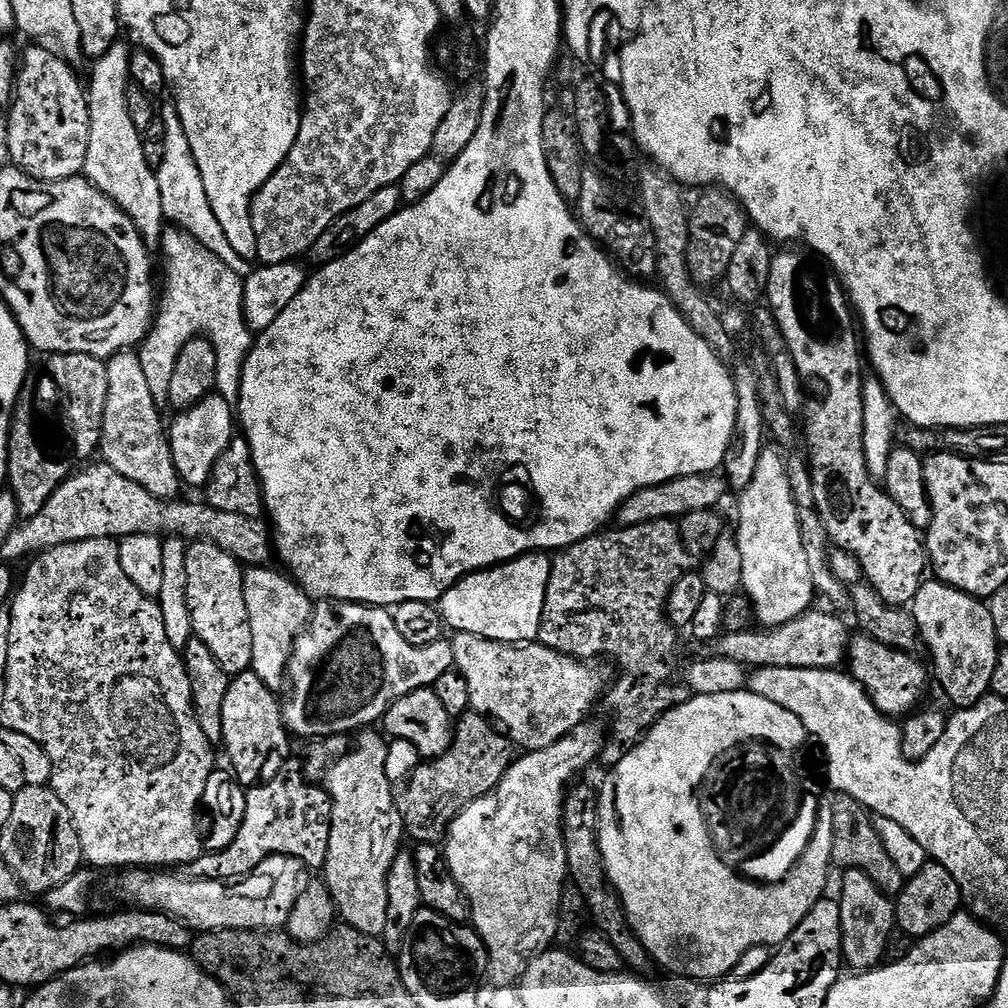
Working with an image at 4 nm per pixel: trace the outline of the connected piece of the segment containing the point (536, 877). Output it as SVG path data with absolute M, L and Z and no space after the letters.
M595 718L583 720L578 726L574 726L574 730L570 730L570 734L566 734L558 742L554 742L554 746L546 746L537 752L525 751L523 754L517 755L512 761L512 765L506 770L506 774L502 778L502 782L496 787L494 800L492 796L483 796L478 798L474 803L468 804L454 818L452 825L448 827L448 838L443 845L444 856L448 860L450 870L454 874L454 878L458 882L458 886L468 895L468 905L472 907L470 917L471 927L476 929L476 933L480 935L484 941L484 947L488 950L488 970L486 973L486 983L483 985L483 993L503 994L513 986L519 985L524 978L524 971L528 969L528 965L540 955L541 952L547 952L553 947L556 940L556 931L560 929L560 899L566 887L566 881L569 879L568 863L566 862L566 846L562 838L562 810L564 809L564 798L570 785L577 779L575 778L579 772L584 772L593 763L599 761L600 751L604 749L606 739L606 724Z

